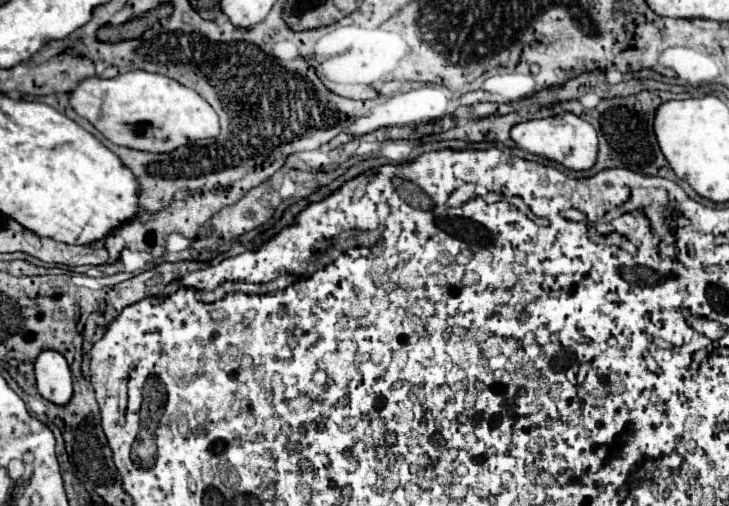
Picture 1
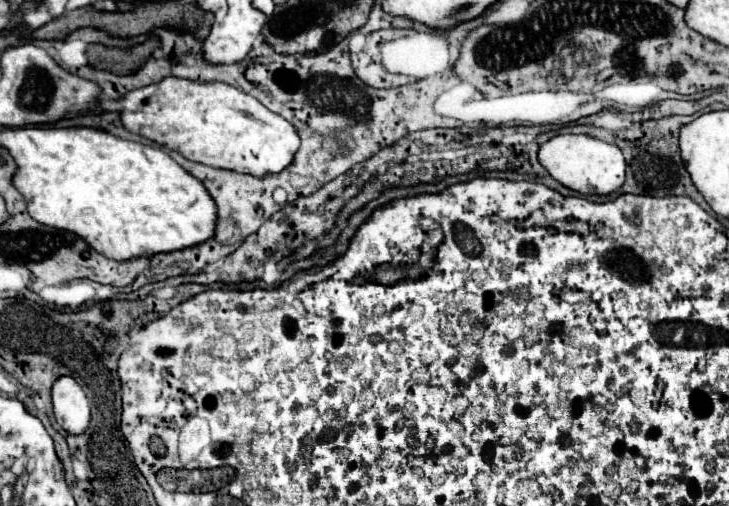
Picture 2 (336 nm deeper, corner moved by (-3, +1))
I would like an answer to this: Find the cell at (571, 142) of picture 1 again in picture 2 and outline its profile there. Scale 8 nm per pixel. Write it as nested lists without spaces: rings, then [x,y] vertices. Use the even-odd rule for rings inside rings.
[[[561,134],[545,142],[539,150],[539,162],[545,170],[563,186],[579,194],[609,196],[621,188],[625,182],[625,158],[615,144],[585,136],[585,134]]]

